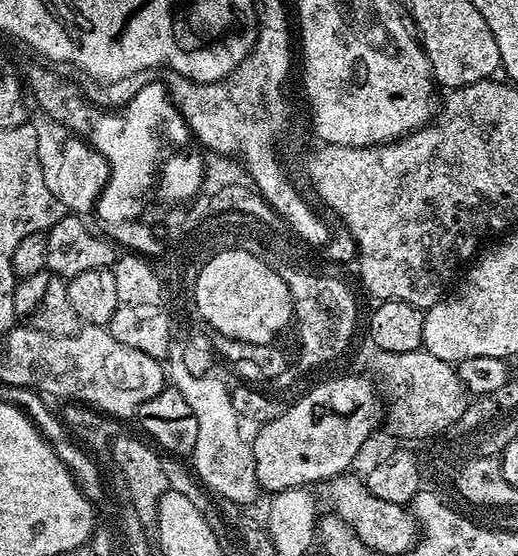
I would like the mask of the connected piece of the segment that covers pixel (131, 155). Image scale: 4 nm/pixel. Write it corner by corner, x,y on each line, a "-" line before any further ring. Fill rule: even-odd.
151,82
148,86
143,86
127,103
121,108
115,108
110,113
115,117
115,130
105,128
105,120
99,122
99,130
97,130
97,140
92,140
91,145
103,155
104,160
109,167
109,184
103,187
103,193
97,199
97,210
100,215
106,216
109,208
113,208
113,196
118,192
127,194
133,192
133,188
139,186
139,178
145,176
145,152
153,152
155,150
155,130
151,128
151,124
155,122
163,122
165,116
171,114
171,109
175,107
171,102
171,94
159,82

